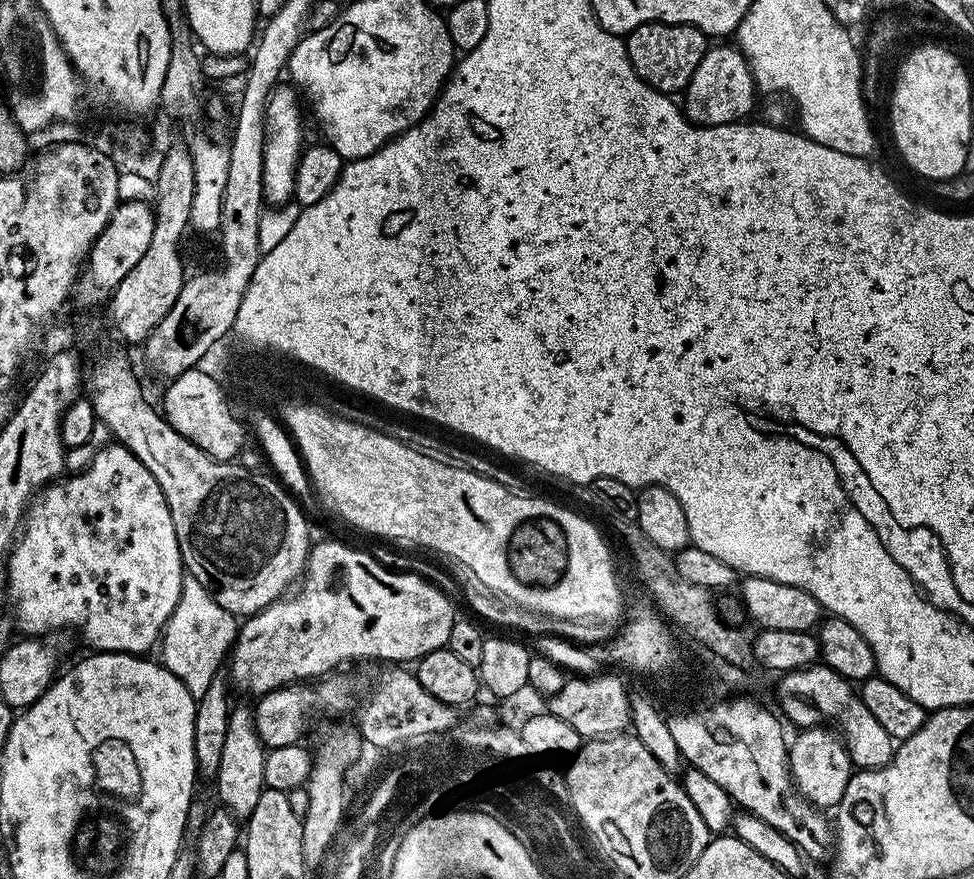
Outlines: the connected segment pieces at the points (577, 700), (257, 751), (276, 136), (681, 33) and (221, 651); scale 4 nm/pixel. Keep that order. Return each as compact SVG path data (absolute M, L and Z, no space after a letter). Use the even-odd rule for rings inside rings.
M585 675L583 678L565 679L561 690L546 704L547 711L562 718L582 738L616 738L629 727L632 719L630 692L616 676Z
M237 703L232 709L226 728L226 742L222 742L222 758L214 777L219 803L237 818L251 816L258 798L262 798L265 783L266 747L256 733L255 718L251 707Z
M280 82L268 99L268 114L264 122L264 198L272 206L286 205L296 194L296 167L306 147L304 124L300 121L300 104L296 96L297 89L291 83Z
M643 24L626 37L628 57L634 70L651 88L665 94L680 94L687 88L698 62L710 47L709 37L688 24Z
M191 578L185 579L178 606L174 606L174 614L164 625L162 645L164 644L164 667L171 670L184 684L185 690L194 698L202 697L210 690L210 682L218 678L216 672L220 663L225 663L230 649L238 635L237 617L230 615L202 586L202 582Z

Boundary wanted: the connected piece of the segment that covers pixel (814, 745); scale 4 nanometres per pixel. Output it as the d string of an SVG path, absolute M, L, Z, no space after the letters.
M809 727L801 731L800 737L790 744L790 767L792 770L792 782L796 785L796 791L821 810L835 809L844 799L848 783L854 775L854 765L848 755L848 747L843 739L831 732L831 727Z

